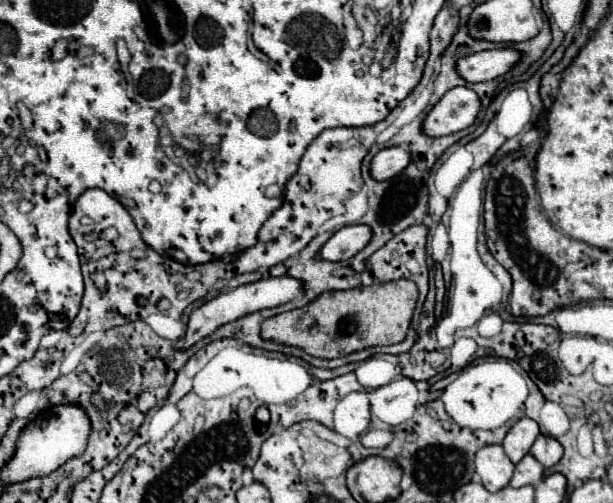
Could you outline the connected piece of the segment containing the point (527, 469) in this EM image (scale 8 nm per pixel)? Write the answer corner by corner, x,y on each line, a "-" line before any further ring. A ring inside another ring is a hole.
526,455
518,465
512,475
510,487
524,487
524,485
536,485
544,477
544,467
532,457

